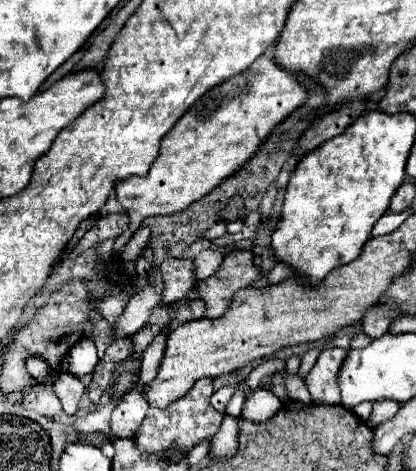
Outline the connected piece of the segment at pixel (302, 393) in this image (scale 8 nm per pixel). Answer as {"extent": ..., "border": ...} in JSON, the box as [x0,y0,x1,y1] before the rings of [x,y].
{"extent":[284,374,312,404],"border":[[[284,374],[284,378],[286,378],[286,388],[288,388],[292,400],[300,400],[300,402],[306,402],[306,404],[312,402],[310,392],[308,392],[308,388],[306,388],[306,384],[304,384],[304,380],[300,376]]]}

